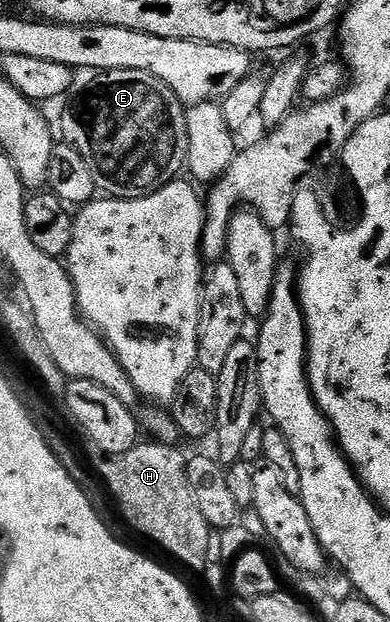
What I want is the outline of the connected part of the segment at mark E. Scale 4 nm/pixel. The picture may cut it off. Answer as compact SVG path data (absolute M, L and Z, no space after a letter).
M113 70L98 73L91 79L95 80L89 81L79 93L76 91L66 101L62 139L72 144L81 158L85 158L85 166L89 166L93 173L96 189L107 198L136 200L170 184L184 171L187 152L191 148L187 133L187 108L177 94L173 94L161 78L145 70Z

